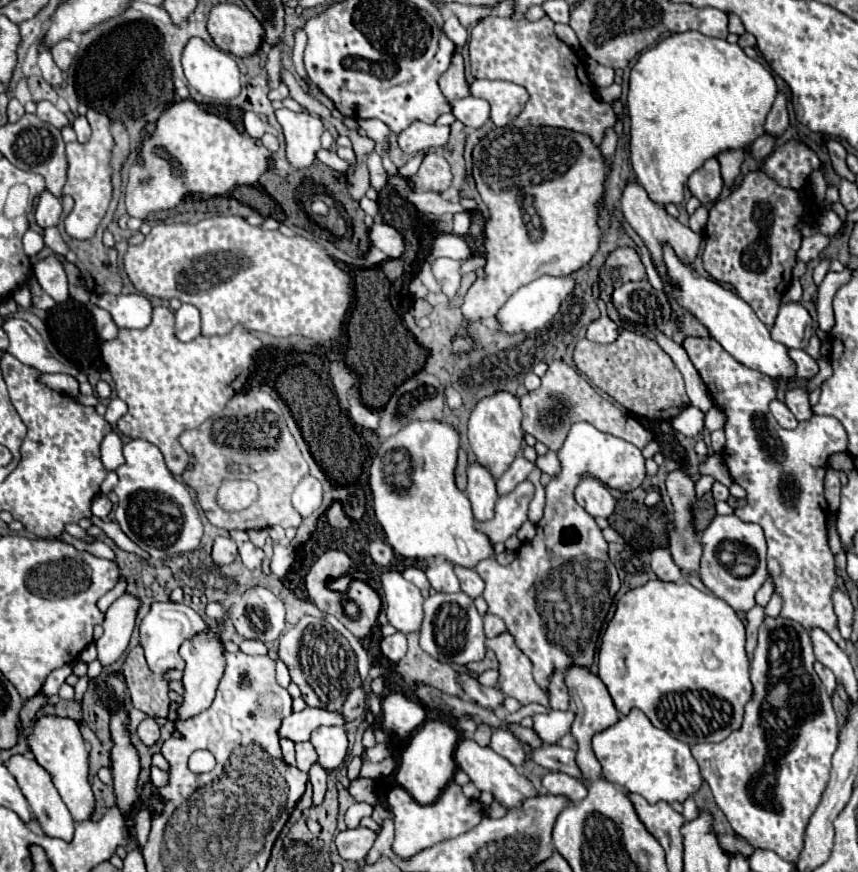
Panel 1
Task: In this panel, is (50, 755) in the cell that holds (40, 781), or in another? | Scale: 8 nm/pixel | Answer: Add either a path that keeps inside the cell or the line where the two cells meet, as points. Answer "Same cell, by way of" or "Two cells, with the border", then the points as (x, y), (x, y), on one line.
Two cells, with the border (35, 758), (37, 763), (45, 767), (49, 771), (50, 776), (53, 776), (53, 783), (61, 799), (69, 808), (70, 816), (73, 816), (74, 822)

